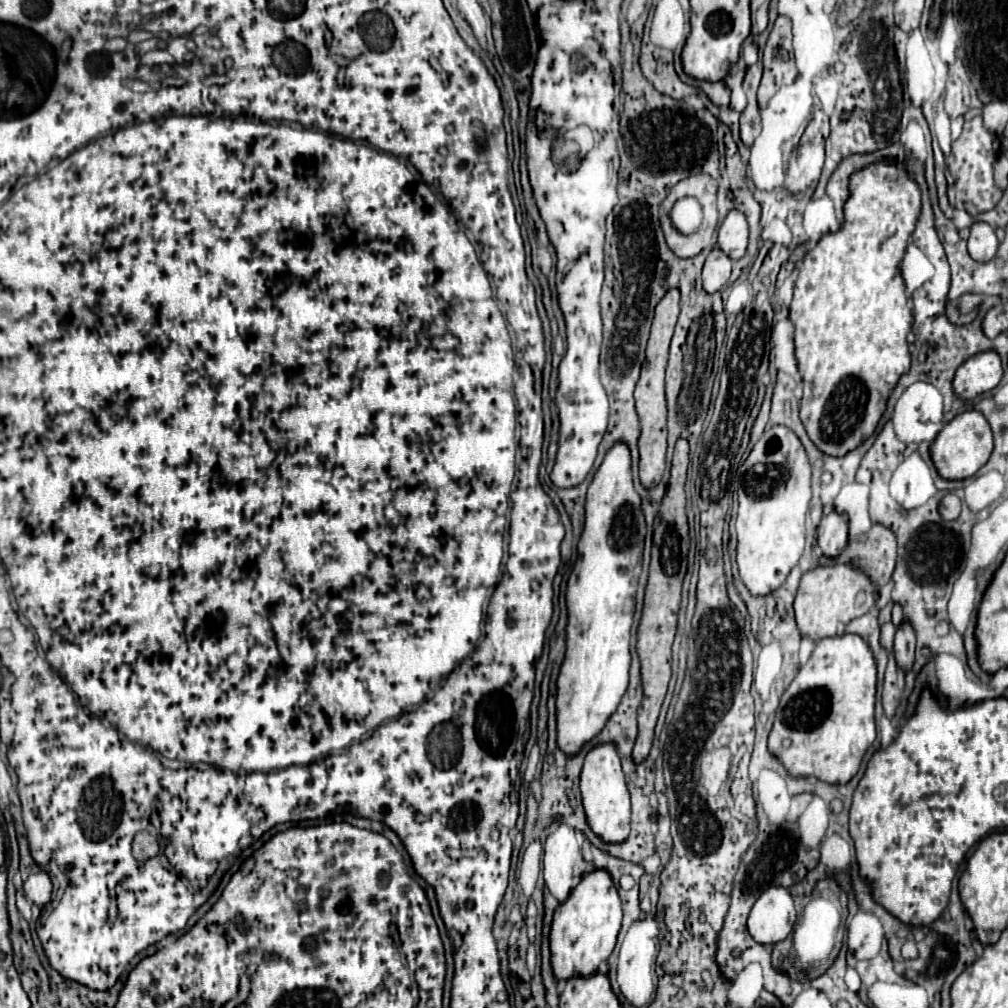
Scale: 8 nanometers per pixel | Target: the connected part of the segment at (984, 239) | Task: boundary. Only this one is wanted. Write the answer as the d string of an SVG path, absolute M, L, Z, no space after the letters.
M974 221L970 225L970 237L968 237L968 253L976 261L990 261L996 255L998 239L994 235L994 229L984 221Z

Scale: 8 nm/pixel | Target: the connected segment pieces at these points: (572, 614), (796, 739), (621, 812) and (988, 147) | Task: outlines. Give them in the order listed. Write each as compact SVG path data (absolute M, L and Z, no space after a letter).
M624 443L614 445L602 465L598 467L594 481L590 483L585 503L584 531L578 543L578 559L566 587L566 655L556 681L556 743L566 755L576 755L588 741L592 741L606 719L616 711L626 687L630 669L630 627L634 617L634 595L638 577L642 571L642 547L646 535L644 513L640 497L632 485L630 451Z
M860 635L822 639L816 643L812 657L798 671L798 675L794 677L794 681L780 699L768 739L770 753L794 777L816 777L830 785L848 783L858 773L864 753L876 739L874 701L876 701L876 663L866 641Z
M612 743L594 747L582 767L580 777L580 791L584 813L588 819L590 829L604 841L604 843L622 843L630 835L630 795L626 787L626 777L620 767L620 757Z
M974 117L964 123L962 135L952 143L952 153L946 159L946 181L948 181L948 197L954 207L960 205L970 213L978 215L990 211L1002 197L1002 191L994 185L994 163L1000 155L1000 141L994 133L990 133L982 125L982 117Z

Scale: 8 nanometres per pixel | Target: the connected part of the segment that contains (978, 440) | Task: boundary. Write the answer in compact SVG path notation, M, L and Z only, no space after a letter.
M964 411L956 415L930 445L930 457L938 475L950 481L972 477L982 465L986 465L990 453L992 453L992 431L984 415L978 411Z

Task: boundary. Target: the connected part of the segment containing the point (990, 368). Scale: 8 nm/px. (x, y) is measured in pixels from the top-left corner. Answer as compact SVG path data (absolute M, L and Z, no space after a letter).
M984 351L970 357L954 375L954 393L960 399L974 399L976 395L994 389L1002 379L1002 361L996 351Z

